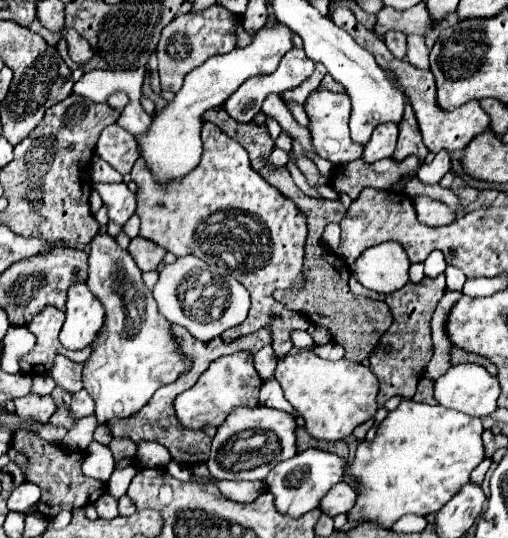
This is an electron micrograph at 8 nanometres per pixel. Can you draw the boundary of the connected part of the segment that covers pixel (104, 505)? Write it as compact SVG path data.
M105 492L103 496L99 496L99 500L95 502L95 508L99 512L99 518L111 520L111 518L119 516L119 512L117 512L117 500L109 492Z

